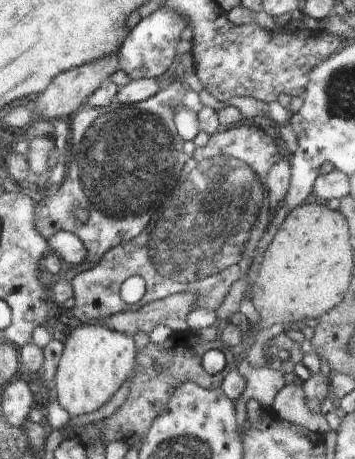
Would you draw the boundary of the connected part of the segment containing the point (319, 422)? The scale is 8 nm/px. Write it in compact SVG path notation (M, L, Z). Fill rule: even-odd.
M292 383L282 387L276 394L270 410L280 419L302 425L306 432L313 432L315 435L325 434L334 427L334 419L325 418L320 412L312 413L306 407L303 385Z

